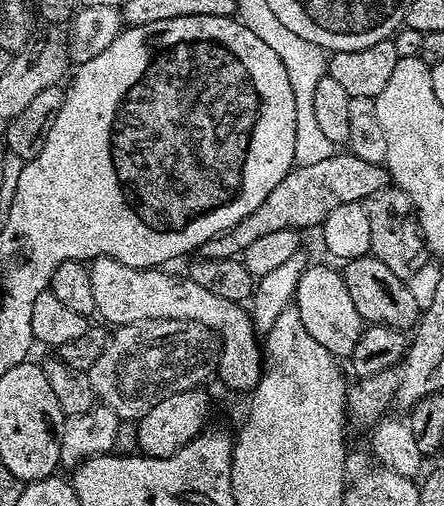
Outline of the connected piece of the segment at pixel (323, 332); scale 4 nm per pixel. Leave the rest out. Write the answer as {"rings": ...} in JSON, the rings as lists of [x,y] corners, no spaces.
{"rings":[[[310,264],[297,281],[295,307],[299,311],[299,319],[303,319],[303,327],[311,334],[315,343],[323,343],[332,357],[338,359],[352,358],[355,343],[359,343],[363,322],[359,311],[355,311],[355,303],[351,303],[351,295],[347,295],[344,276],[325,265]]]}

